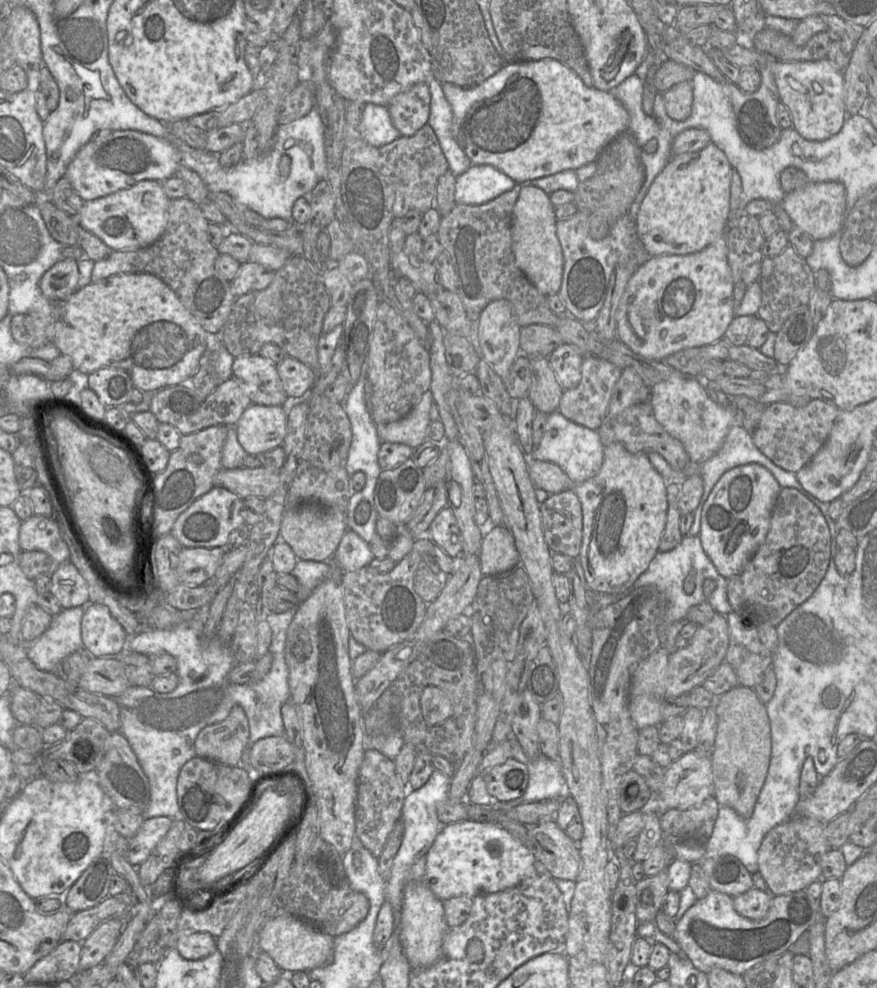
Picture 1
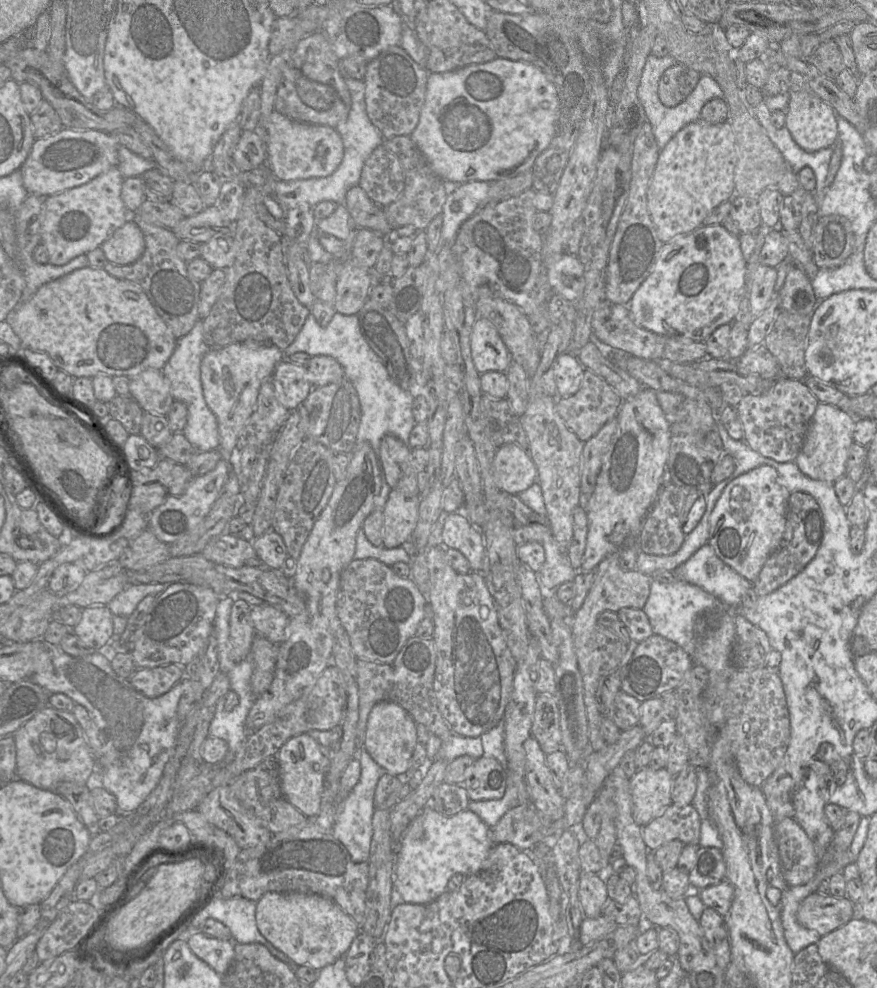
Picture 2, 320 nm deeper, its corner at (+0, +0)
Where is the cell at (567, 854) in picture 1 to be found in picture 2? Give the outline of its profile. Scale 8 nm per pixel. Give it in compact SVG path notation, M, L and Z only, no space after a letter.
M581 872L579 898L585 917L595 918L601 915L602 908L609 899L605 874Z

